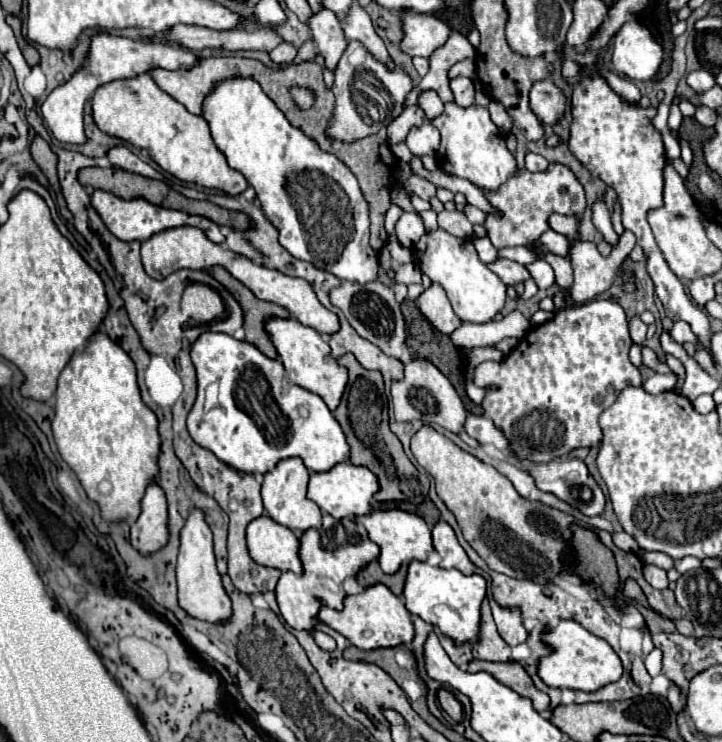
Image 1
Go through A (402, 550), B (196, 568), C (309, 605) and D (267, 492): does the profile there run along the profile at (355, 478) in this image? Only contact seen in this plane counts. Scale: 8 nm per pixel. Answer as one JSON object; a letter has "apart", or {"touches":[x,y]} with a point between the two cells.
{"A":{"touches":[364,514]},"B":"apart","C":{"touches":[337,518]},"D":{"touches":[312,499]}}

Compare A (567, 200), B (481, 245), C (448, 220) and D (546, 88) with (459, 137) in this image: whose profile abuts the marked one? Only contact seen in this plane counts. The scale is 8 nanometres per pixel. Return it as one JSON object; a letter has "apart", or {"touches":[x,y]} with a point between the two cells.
{"A":{"touches":[504,183]},"B":"apart","C":"apart","D":"apart"}

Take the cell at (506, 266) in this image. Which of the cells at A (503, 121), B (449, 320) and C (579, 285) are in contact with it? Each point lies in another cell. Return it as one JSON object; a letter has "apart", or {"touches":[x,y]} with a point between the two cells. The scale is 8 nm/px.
{"A":"apart","B":"apart","C":"apart"}

